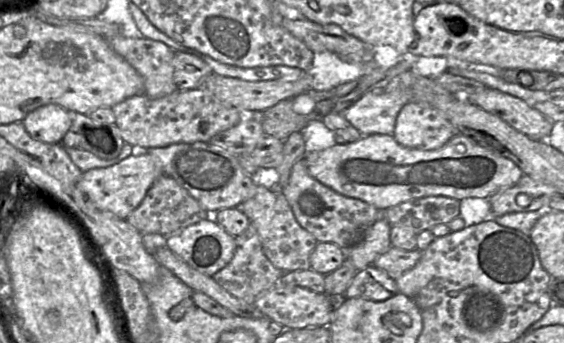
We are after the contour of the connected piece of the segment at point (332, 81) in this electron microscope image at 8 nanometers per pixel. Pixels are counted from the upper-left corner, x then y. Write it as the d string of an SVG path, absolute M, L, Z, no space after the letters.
M316 52L310 68L305 72L313 80L313 91L331 90L351 80L359 80L368 71L342 60L331 52Z

